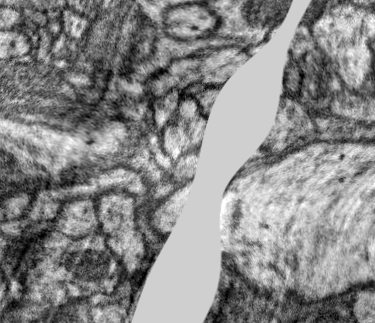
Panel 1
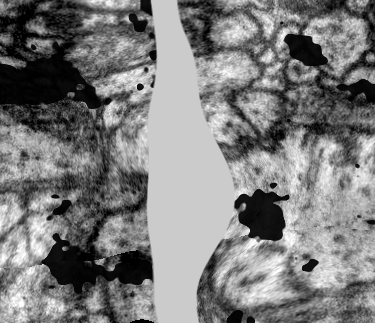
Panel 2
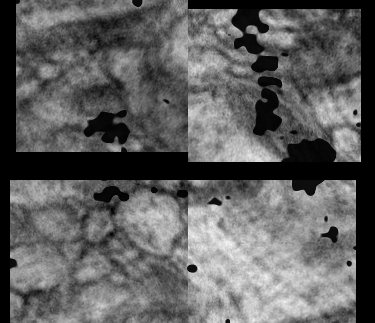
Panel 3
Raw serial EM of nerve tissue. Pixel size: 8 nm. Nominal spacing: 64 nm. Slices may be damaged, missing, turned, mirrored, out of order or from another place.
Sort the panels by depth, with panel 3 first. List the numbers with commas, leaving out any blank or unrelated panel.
3, 2, 1

